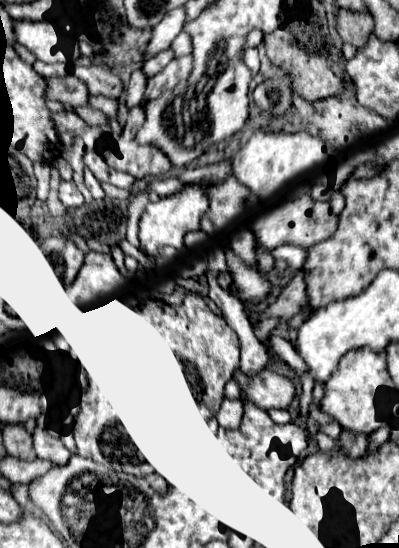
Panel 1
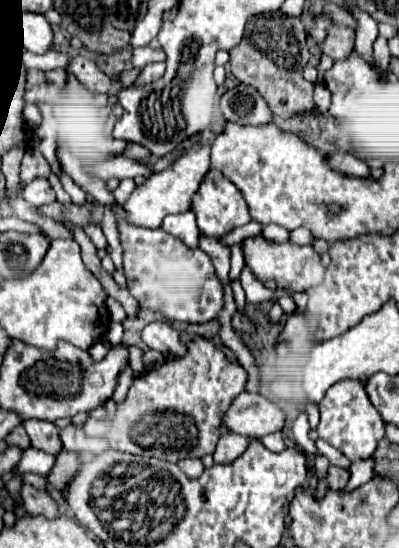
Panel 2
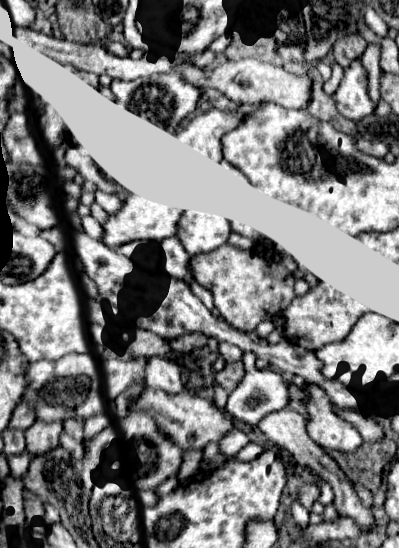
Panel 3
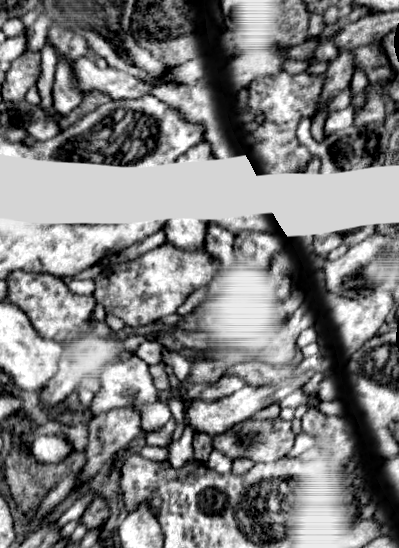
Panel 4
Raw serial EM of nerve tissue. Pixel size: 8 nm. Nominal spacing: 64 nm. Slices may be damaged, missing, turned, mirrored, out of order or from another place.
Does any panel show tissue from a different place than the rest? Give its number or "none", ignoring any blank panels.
none

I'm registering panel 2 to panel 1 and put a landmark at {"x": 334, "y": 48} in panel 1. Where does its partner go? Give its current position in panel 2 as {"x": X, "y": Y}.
{"x": 308, "y": 54}

